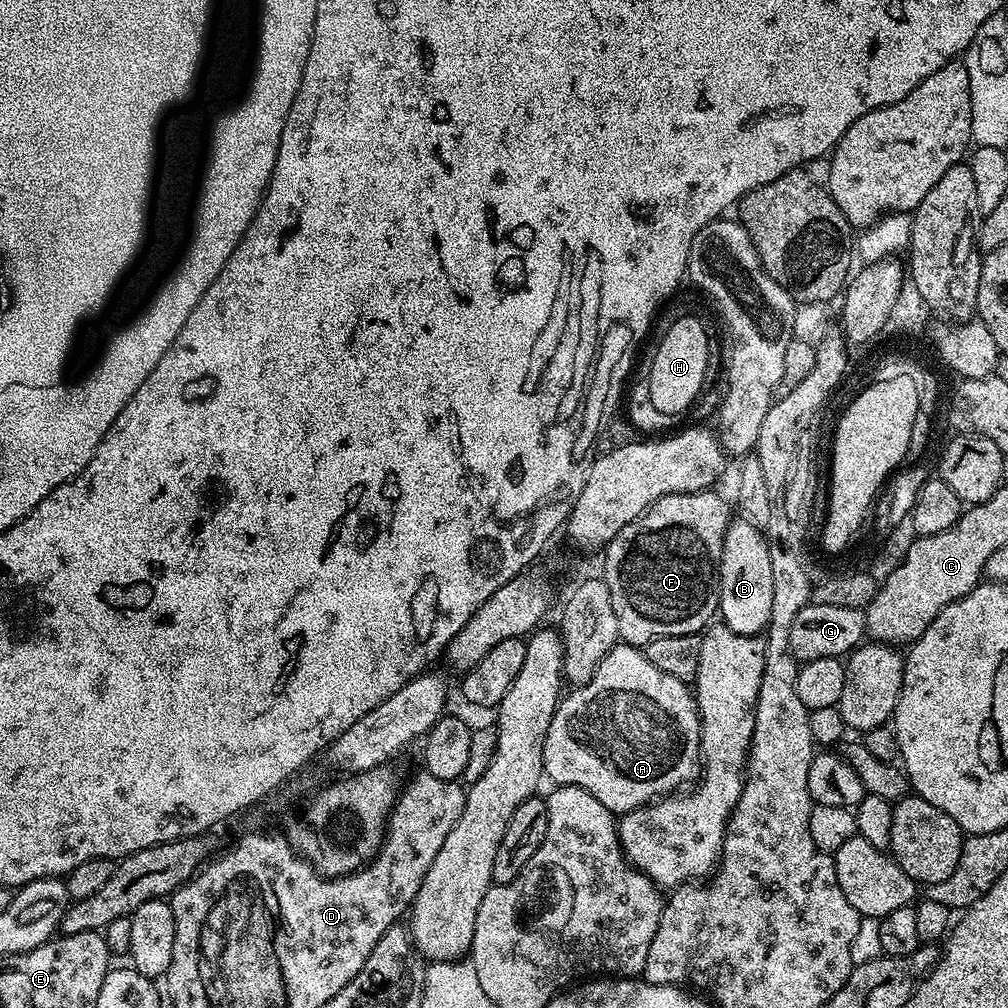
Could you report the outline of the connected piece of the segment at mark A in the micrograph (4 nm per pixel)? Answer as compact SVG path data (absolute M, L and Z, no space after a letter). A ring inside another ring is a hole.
M623 642L609 650L602 658L602 662L594 670L593 676L585 684L573 687L572 693L565 695L556 706L556 713L550 722L550 730L546 734L544 743L544 775L553 785L573 784L585 788L602 806L606 806L614 814L632 812L635 808L642 808L645 804L653 803L657 798L663 798L675 793L687 780L695 781L701 770L700 762L700 710L696 707L696 698L693 689L678 678L670 678L670 674L662 674L658 666L653 666L639 647Z

